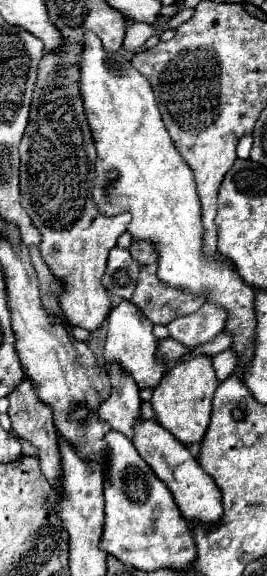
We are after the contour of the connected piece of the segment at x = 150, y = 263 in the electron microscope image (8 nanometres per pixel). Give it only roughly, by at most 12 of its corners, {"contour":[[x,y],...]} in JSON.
{"contour":[[132,244],[140,264],[130,300],[152,324],[168,324],[202,306],[156,280],[148,244]]}

